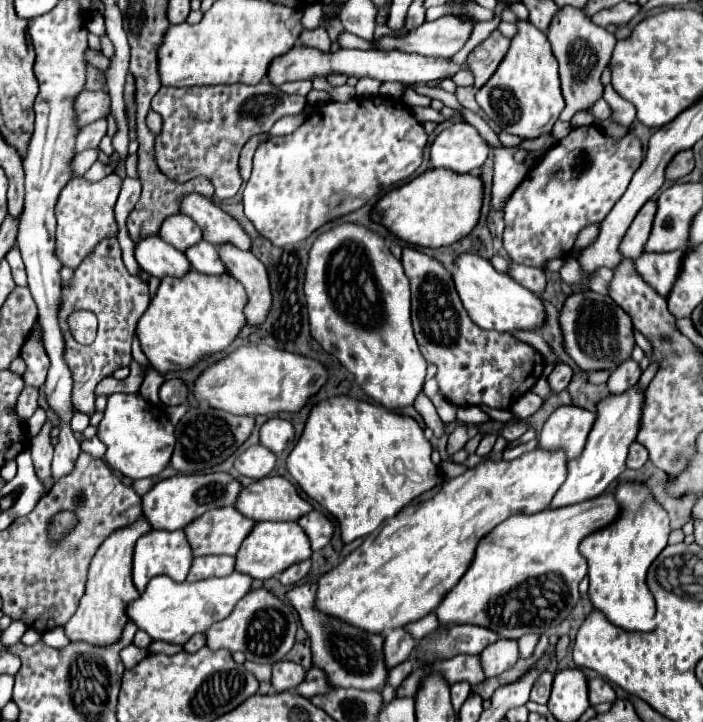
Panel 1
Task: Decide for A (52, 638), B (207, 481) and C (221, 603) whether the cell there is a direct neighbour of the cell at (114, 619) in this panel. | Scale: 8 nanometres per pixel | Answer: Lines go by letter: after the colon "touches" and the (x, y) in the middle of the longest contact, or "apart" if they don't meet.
A: touches (66, 633)
B: touches (146, 520)
C: touches (129, 604)

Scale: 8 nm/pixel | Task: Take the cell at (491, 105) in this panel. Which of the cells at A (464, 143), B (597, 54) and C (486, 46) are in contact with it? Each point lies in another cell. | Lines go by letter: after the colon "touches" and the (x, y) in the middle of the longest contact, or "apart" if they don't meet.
A: apart
B: touches (558, 73)
C: touches (496, 66)

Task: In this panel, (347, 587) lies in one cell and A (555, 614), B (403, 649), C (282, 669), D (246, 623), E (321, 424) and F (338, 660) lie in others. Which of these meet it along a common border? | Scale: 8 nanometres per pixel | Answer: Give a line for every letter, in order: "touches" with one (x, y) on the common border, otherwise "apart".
A: touches (476, 546)
B: touches (393, 629)
C: apart
D: apart
E: touches (384, 520)
F: touches (338, 618)

